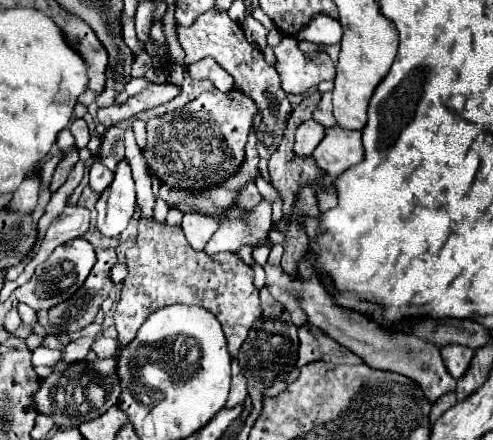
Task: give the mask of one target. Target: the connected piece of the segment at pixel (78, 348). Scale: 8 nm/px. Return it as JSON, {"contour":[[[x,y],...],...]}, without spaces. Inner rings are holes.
{"contour":[[[85,336],[70,342],[68,345],[66,345],[66,347],[64,347],[64,356],[57,363],[70,363],[75,360],[84,359],[91,350],[94,340],[94,337]]]}

